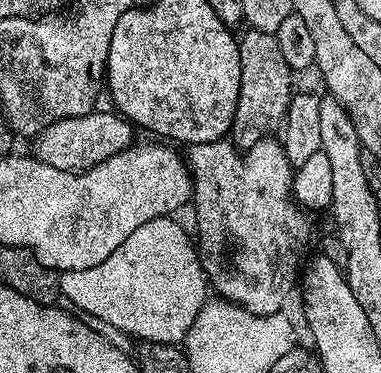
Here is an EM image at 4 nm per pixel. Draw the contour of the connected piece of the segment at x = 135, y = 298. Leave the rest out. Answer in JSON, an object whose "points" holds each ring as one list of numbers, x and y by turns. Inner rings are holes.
{"points":[[159,214,152,221,140,225,133,233,124,237,124,243,112,253,114,269,128,269,130,281,130,337,147,339,150,345,178,345,192,329,192,321,208,302,208,278,195,244,190,244,187,228,178,224,177,218]]}

